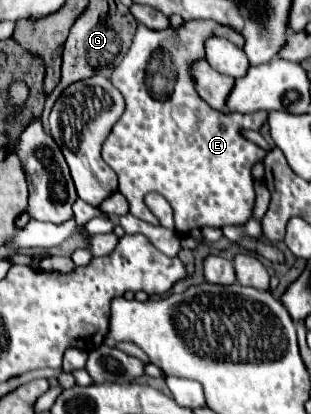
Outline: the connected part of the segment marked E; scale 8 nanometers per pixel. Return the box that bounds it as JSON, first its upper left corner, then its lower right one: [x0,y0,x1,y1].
[101,20,267,236]

